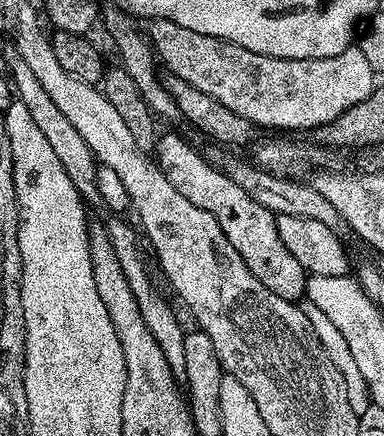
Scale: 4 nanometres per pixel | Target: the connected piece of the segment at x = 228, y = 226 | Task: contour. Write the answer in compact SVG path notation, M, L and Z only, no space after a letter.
M165 133L158 139L153 149L153 157L159 163L161 172L165 172L165 180L181 192L181 196L197 204L197 208L205 208L205 212L213 212L217 224L225 236L229 236L229 244L237 248L237 256L245 260L249 272L269 288L277 296L298 303L307 293L308 273L297 264L297 259L285 248L284 241L277 234L276 215L269 208L261 208L257 200L233 184L229 176L223 173L218 165L206 162L185 139L179 134Z

